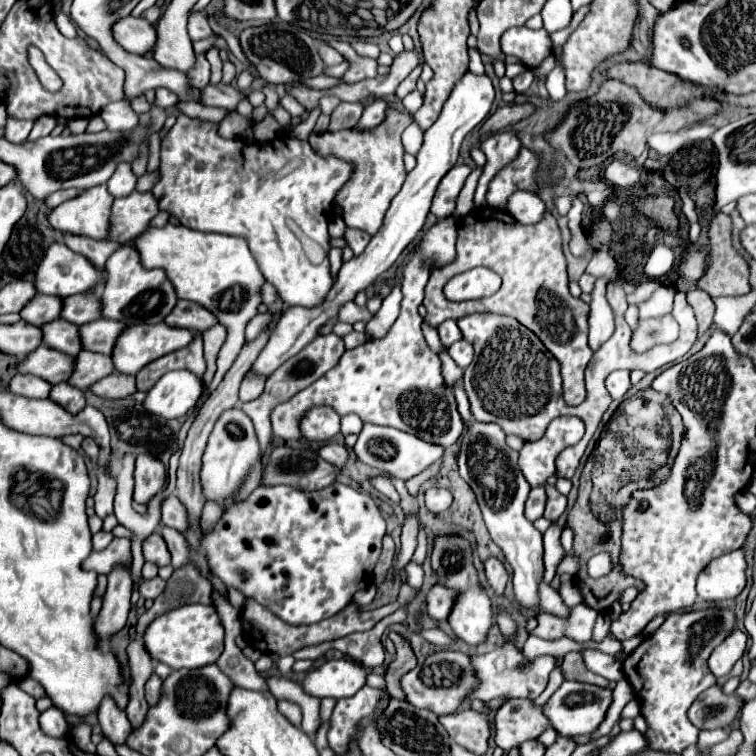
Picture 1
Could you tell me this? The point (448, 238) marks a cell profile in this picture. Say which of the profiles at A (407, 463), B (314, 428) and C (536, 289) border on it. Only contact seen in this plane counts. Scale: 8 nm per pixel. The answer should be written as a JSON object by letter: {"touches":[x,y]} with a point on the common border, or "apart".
{"A":{"touches":[407,432]},"B":{"touches":[313,407]},"C":{"touches":[445,265]}}

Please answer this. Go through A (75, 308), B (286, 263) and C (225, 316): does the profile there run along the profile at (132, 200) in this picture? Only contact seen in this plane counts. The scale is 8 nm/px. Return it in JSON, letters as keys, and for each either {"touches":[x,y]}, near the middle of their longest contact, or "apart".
{"A":"apart","B":{"touches":[156,199]},"C":{"touches":[141,233]}}

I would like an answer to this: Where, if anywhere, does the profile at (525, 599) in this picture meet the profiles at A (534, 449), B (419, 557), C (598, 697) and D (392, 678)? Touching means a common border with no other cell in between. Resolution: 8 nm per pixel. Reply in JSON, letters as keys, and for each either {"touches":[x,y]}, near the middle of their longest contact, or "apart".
{"A":{"touches":[522,472]},"B":"apart","C":"apart","D":"apart"}

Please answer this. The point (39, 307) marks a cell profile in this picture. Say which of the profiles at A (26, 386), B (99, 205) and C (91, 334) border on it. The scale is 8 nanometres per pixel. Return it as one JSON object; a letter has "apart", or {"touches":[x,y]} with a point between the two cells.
{"A":"apart","B":"apart","C":"apart"}

